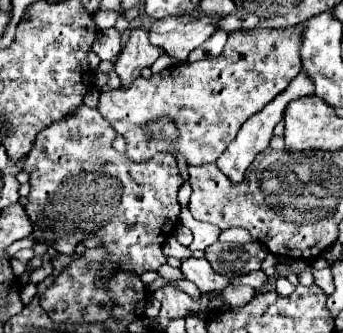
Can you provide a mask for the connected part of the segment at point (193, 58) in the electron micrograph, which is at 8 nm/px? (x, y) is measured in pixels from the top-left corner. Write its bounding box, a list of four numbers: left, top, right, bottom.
[189,30,223,62]

